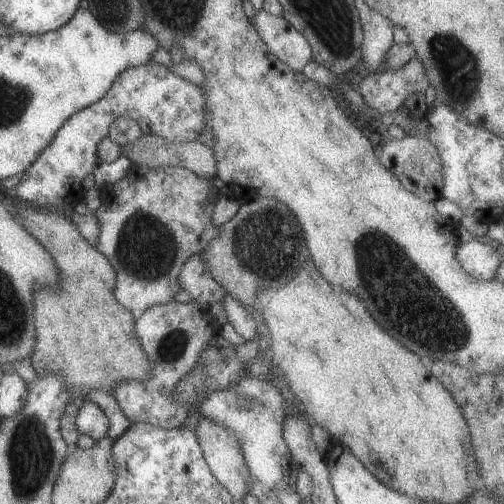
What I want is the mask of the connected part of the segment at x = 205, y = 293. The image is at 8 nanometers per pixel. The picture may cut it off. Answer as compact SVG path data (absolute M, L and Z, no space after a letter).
M195 253L185 260L178 278L181 289L202 307L208 307L210 303L219 303L226 294L225 288L211 278L200 253Z

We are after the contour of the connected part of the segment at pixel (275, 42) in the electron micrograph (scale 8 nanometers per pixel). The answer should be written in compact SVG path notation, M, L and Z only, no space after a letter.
M257 10L250 23L269 51L291 70L302 72L313 58L309 43L280 15Z

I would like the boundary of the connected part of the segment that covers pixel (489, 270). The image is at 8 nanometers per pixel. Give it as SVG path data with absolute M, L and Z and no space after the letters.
M471 239L457 246L455 252L459 266L469 276L485 281L495 279L495 272L501 261L498 249L477 239Z

